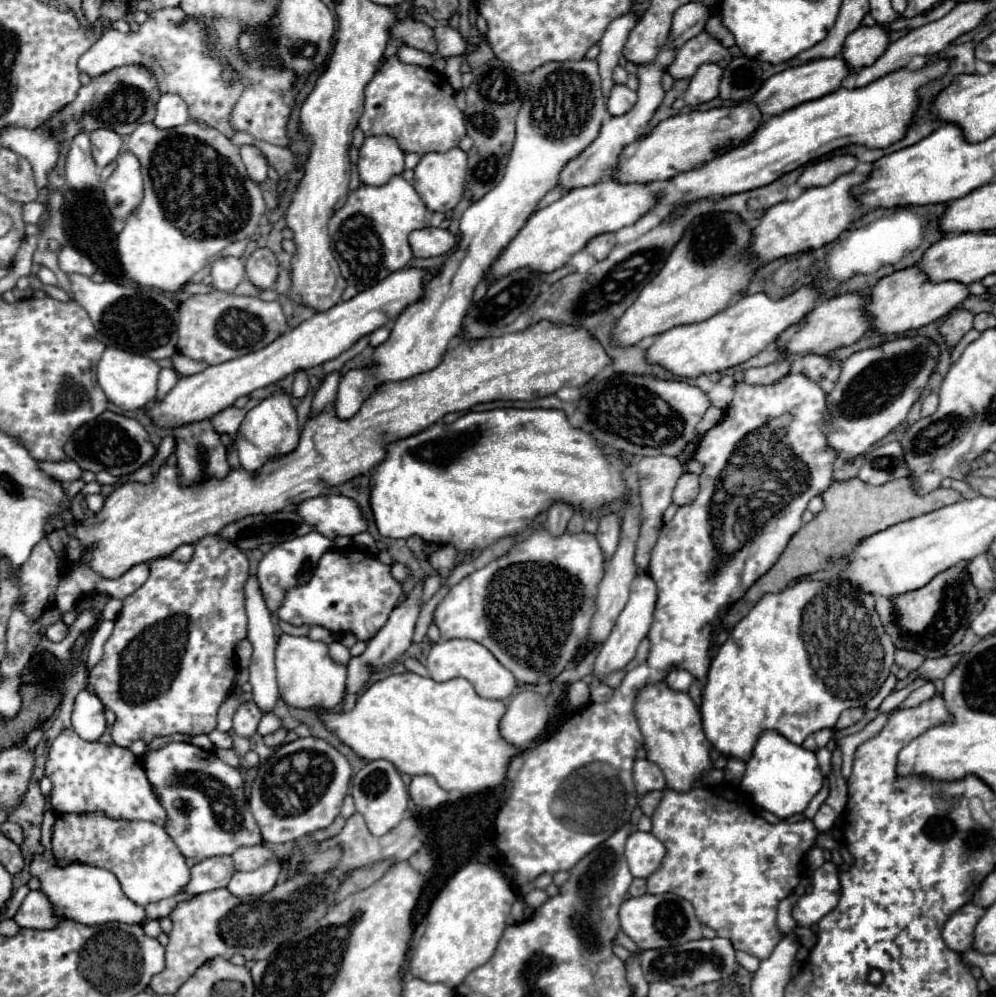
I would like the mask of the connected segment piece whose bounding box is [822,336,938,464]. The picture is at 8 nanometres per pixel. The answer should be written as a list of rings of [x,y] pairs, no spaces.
[[[922,336],[896,338],[878,348],[852,354],[842,362],[836,388],[826,396],[828,414],[822,424],[828,448],[836,450],[848,464],[868,452],[876,442],[888,436],[906,420],[908,410],[918,400],[934,370],[938,346]]]

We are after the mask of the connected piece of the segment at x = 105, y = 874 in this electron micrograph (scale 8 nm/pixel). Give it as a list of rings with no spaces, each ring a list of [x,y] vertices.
[[[44,852],[44,856],[34,856],[30,864],[30,872],[34,878],[40,880],[40,890],[50,898],[50,902],[56,908],[56,914],[64,918],[72,918],[88,926],[98,926],[106,922],[144,924],[146,920],[144,906],[138,906],[132,900],[128,900],[116,876],[104,868],[86,866],[86,864],[70,864],[62,868],[54,862],[54,856],[50,852]]]

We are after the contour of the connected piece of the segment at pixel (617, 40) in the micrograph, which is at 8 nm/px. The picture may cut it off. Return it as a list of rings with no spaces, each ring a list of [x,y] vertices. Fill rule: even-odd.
[[[628,10],[624,16],[618,16],[616,20],[612,20],[612,24],[608,24],[604,36],[600,38],[598,46],[600,46],[600,54],[598,54],[598,64],[600,64],[600,76],[602,76],[602,90],[604,96],[608,96],[610,88],[612,88],[612,70],[618,64],[618,58],[622,56],[622,46],[628,40],[630,30],[636,26],[638,22],[638,12]]]

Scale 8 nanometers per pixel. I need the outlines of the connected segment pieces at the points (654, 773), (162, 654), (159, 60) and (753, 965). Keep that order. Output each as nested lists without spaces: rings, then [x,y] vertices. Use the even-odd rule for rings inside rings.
[[[636,760],[634,762],[634,784],[636,784],[638,794],[664,790],[666,788],[664,772],[650,760]]]
[[[218,534],[200,538],[194,544],[190,562],[178,562],[170,556],[150,562],[150,578],[124,600],[114,632],[104,644],[104,656],[88,676],[96,696],[116,714],[112,740],[118,746],[126,748],[134,740],[152,742],[156,736],[176,732],[188,736],[210,734],[216,728],[218,708],[230,696],[238,674],[234,648],[246,638],[244,582],[248,566],[246,552],[236,548],[236,544],[228,544],[228,540],[220,540]]]
[[[178,6],[176,8],[162,8],[162,10],[154,10],[154,14],[148,16],[148,20],[140,26],[138,32],[122,34],[118,30],[110,30],[106,34],[102,34],[90,46],[90,50],[80,56],[78,68],[80,68],[80,72],[88,74],[90,78],[96,78],[96,76],[100,76],[104,72],[110,72],[112,68],[120,68],[120,66],[126,66],[126,64],[142,64],[142,66],[146,66],[146,68],[150,68],[154,72],[154,76],[158,78],[158,86],[160,86],[162,94],[178,94],[178,96],[182,96],[182,100],[188,104],[190,118],[202,120],[208,126],[212,126],[218,132],[222,132],[224,136],[232,138],[234,130],[228,124],[228,114],[230,114],[234,102],[238,100],[238,96],[242,92],[242,84],[232,84],[232,86],[224,84],[224,80],[220,76],[222,60],[216,58],[212,48],[210,48],[210,52],[206,52],[204,38],[206,38],[204,28],[194,18],[186,16]]]
[[[736,952],[736,958],[738,958],[740,966],[746,968],[746,970],[750,970],[750,972],[756,972],[756,968],[758,968],[758,964],[760,964],[758,958],[754,958],[754,956],[746,954],[746,952]]]

